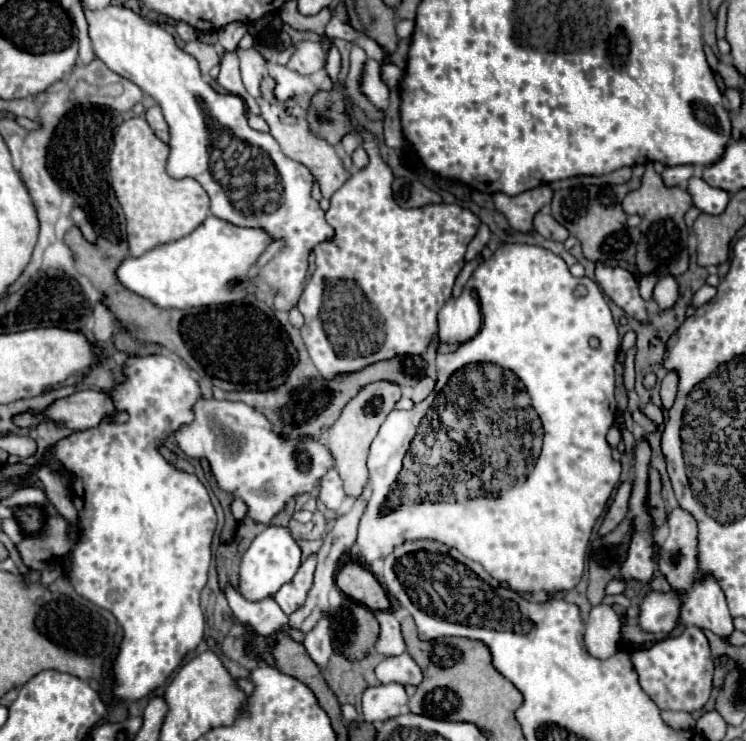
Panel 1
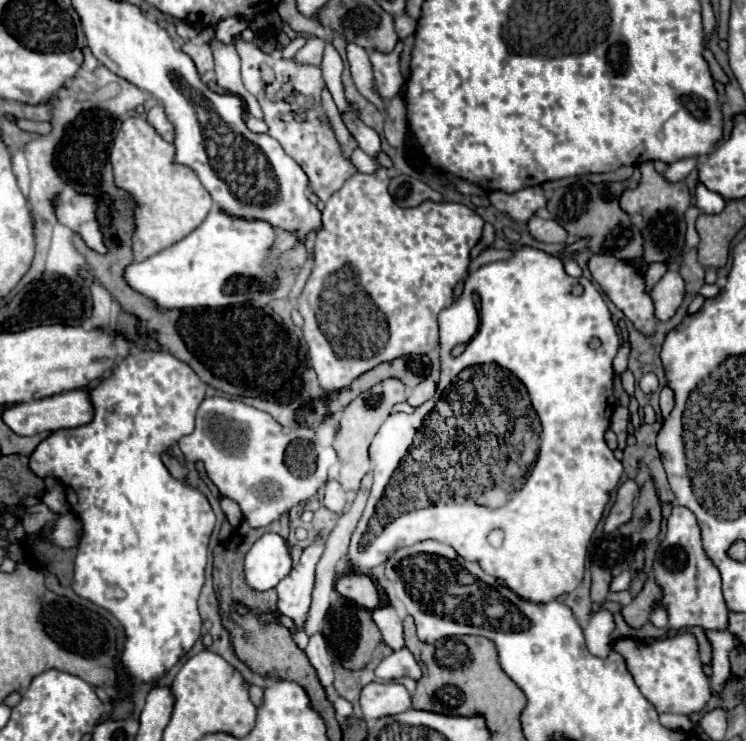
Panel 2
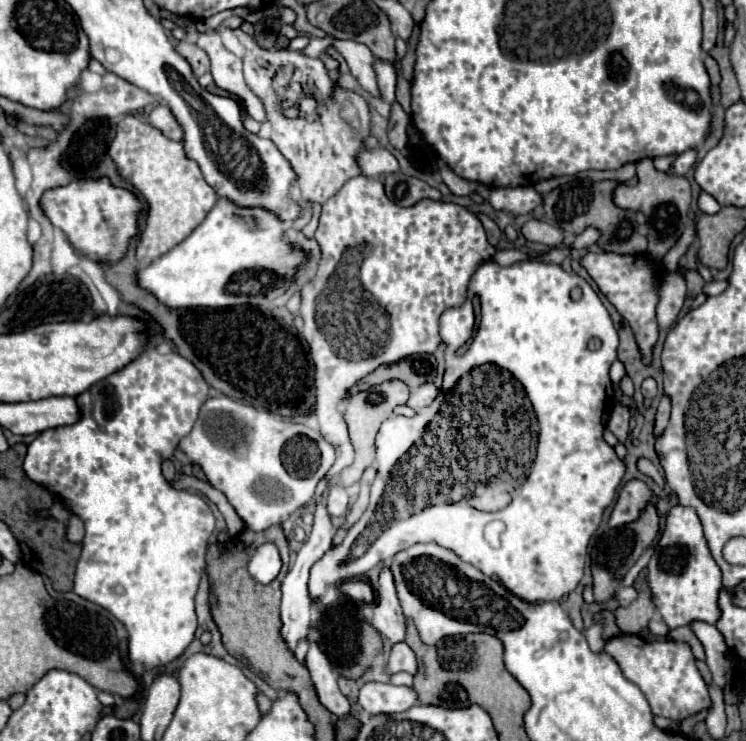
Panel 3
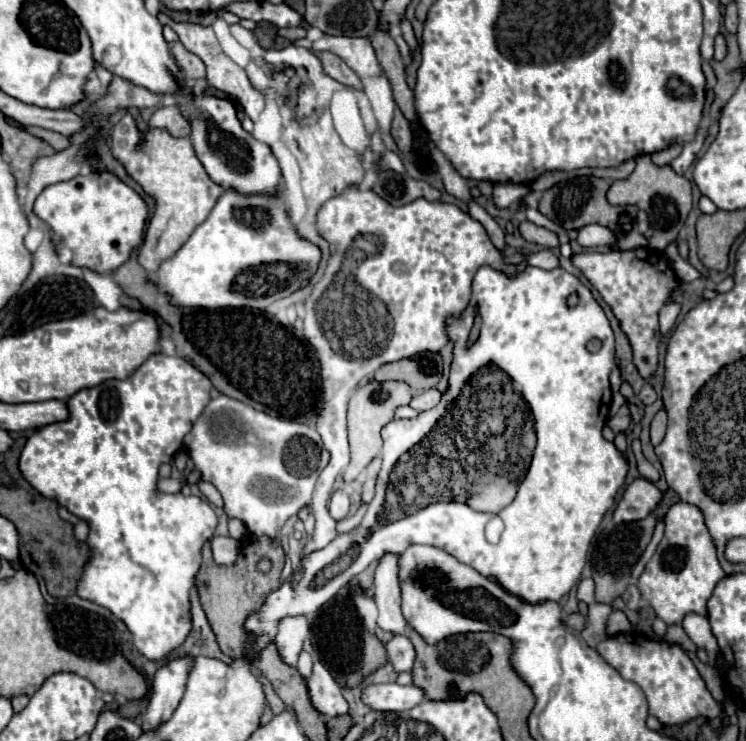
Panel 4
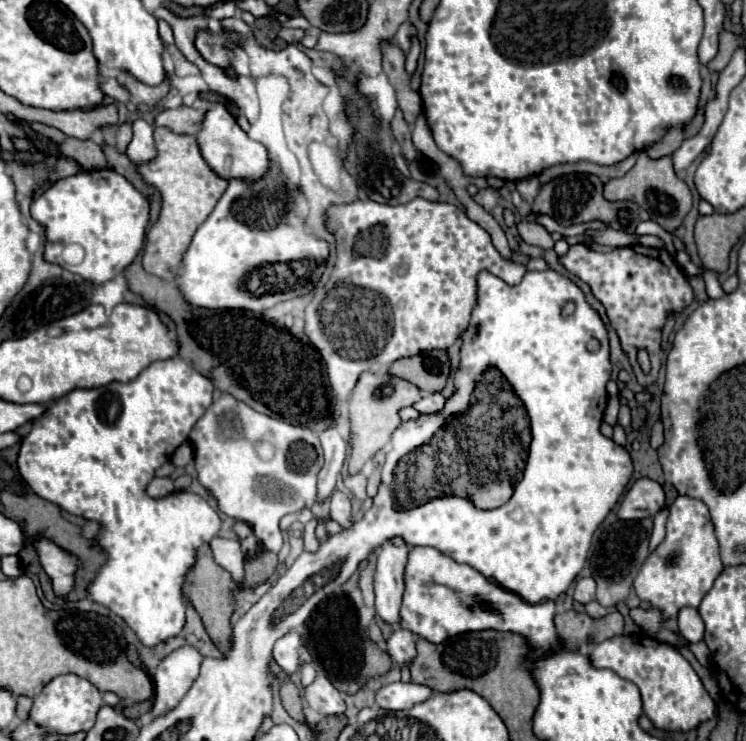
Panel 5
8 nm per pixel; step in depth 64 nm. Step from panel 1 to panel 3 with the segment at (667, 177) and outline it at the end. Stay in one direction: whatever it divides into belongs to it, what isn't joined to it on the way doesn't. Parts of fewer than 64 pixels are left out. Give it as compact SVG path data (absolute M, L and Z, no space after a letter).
M686 150L684 154L680 154L680 156L674 160L670 172L676 174L676 176L684 176L684 174L694 166L694 162L696 162L696 150Z

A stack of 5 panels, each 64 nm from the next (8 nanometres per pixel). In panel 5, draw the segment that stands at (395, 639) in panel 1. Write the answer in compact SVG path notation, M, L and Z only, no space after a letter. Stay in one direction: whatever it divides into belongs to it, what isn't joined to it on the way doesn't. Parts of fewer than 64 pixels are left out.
M402 540L386 542L376 556L374 592L376 610L382 622L400 624L400 604L404 594L404 566L410 546Z

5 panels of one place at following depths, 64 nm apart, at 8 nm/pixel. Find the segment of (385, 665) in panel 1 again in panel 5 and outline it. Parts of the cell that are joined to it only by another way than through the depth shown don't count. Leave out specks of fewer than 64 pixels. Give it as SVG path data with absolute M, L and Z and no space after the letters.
M402 628L394 630L394 634L388 640L388 654L400 668L410 666L410 662L416 656L416 638L414 638L414 634L408 632L408 630L402 630Z

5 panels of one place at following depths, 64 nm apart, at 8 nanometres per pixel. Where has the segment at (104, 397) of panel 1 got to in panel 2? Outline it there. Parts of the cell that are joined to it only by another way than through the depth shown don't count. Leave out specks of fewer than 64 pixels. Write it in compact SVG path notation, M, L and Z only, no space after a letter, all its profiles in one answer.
M70 390L70 392L62 392L50 398L42 398L42 400L34 400L28 404L18 404L10 410L4 412L4 422L22 436L32 436L32 434L40 434L44 430L62 430L62 428L78 428L84 426L88 422L92 422L92 400L88 398L86 390Z

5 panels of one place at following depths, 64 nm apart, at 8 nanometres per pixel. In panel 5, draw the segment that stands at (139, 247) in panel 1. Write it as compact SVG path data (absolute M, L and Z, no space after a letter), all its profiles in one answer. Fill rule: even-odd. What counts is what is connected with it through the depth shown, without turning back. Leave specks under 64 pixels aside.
M118 124L118 130L116 130L116 150L118 152L126 152L130 140L132 140L132 126L130 124ZM154 128L154 144L158 156L146 164L134 164L142 180L154 186L162 196L162 210L158 220L152 224L146 236L146 246L142 254L142 266L148 274L154 274L162 280L172 280L174 272L180 266L182 254L186 252L196 228L208 218L216 202L224 194L228 182L218 178L204 158L200 156L198 142L194 136L174 134L168 128Z

